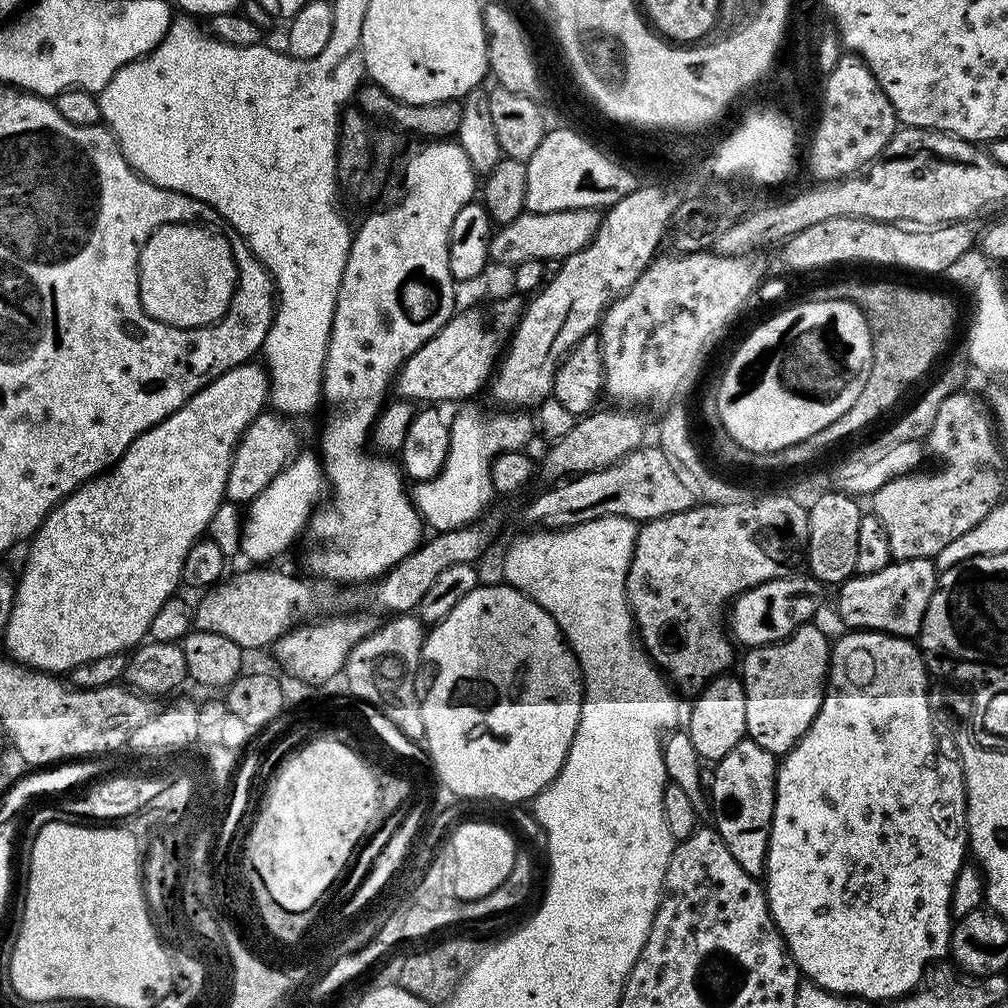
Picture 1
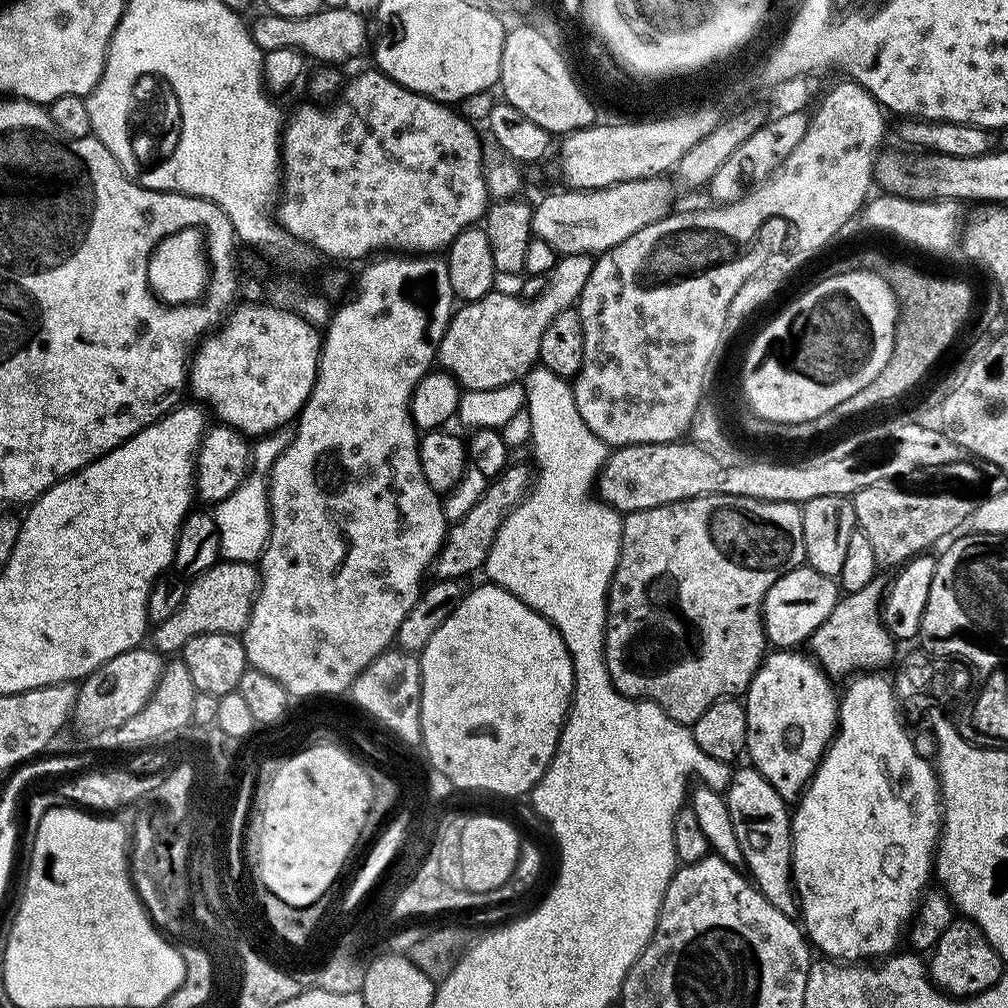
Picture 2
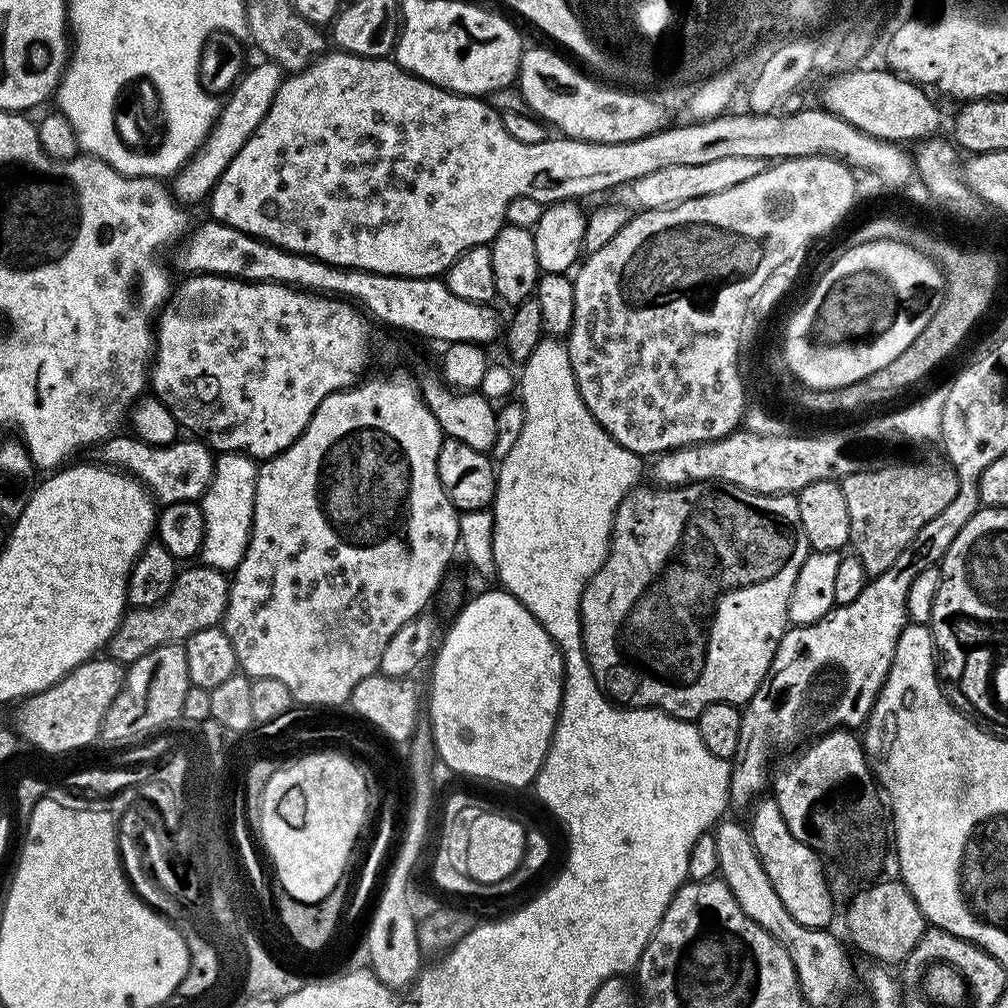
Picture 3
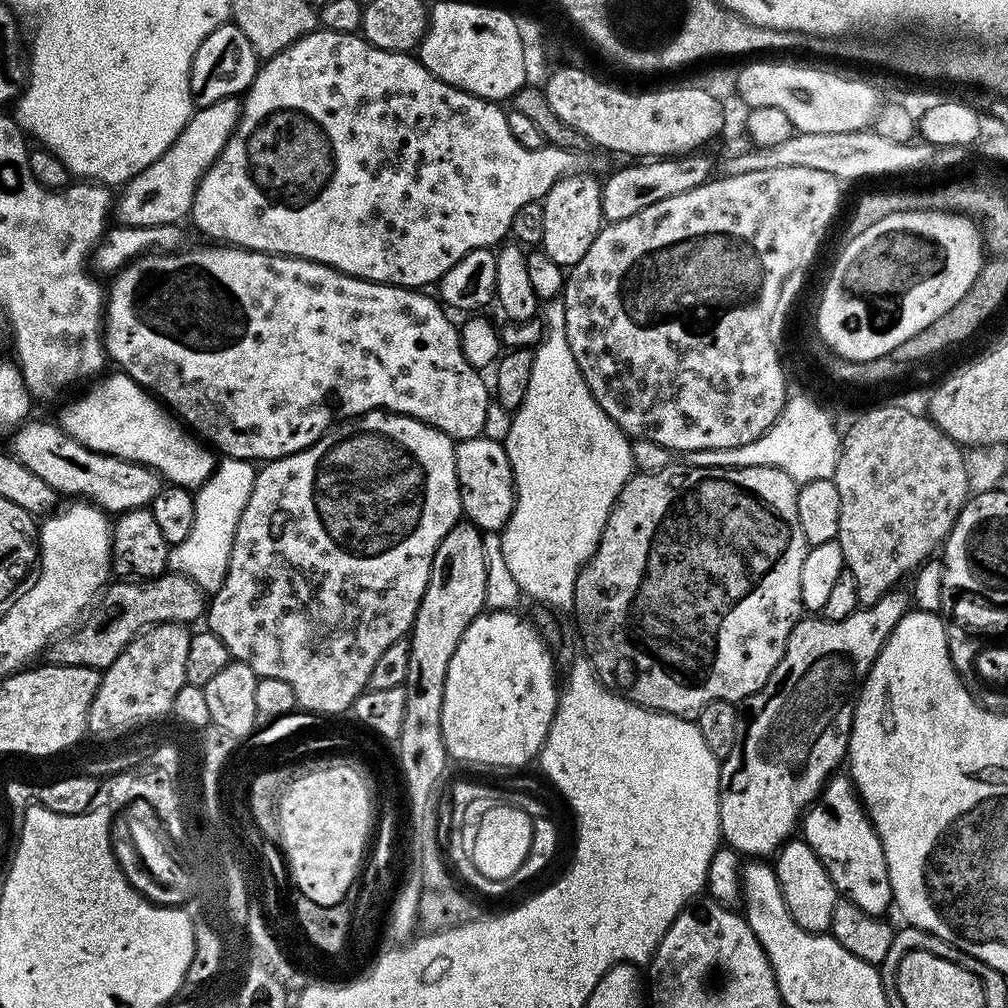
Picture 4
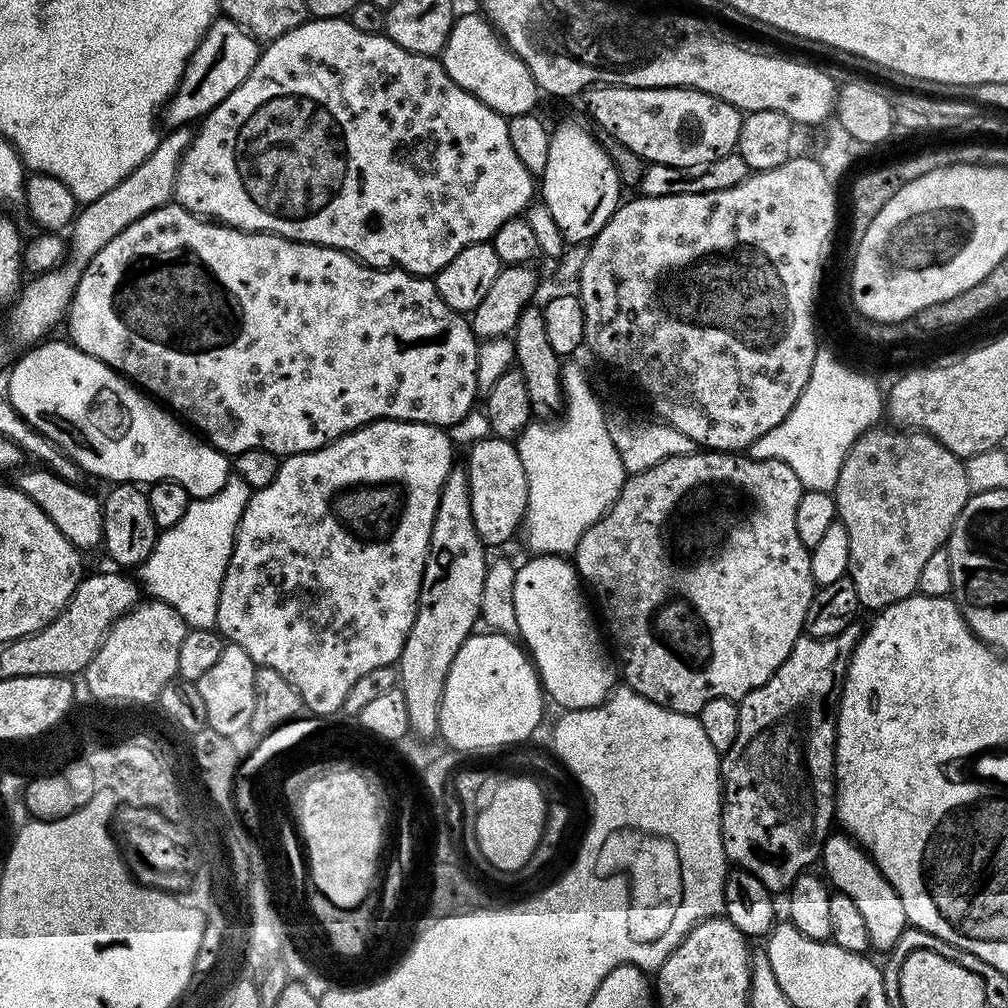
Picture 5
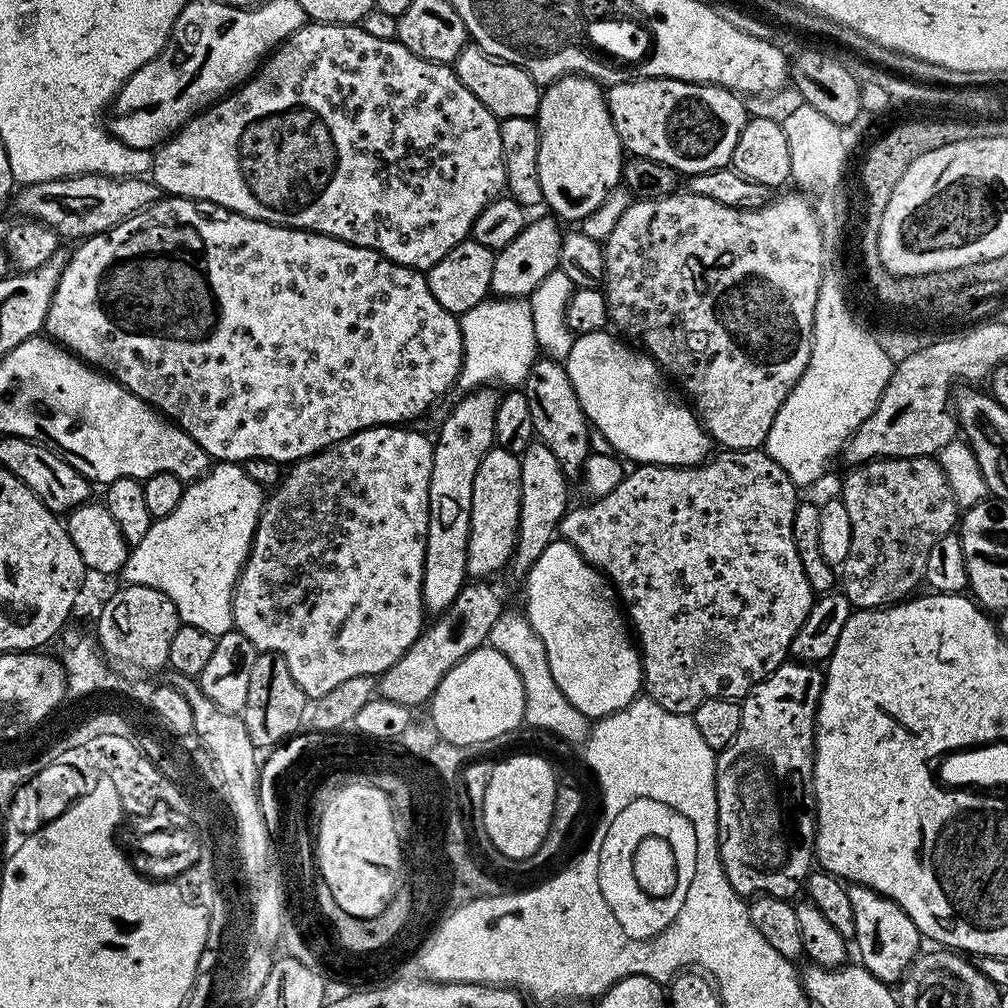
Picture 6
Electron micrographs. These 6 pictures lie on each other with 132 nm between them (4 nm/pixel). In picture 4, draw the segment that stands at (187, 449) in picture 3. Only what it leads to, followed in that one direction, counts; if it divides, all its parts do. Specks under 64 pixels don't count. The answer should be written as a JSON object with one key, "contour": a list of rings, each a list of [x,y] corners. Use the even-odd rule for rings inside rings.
{"contour":[[[29,419],[11,433],[10,452],[61,497],[79,498],[103,512],[119,514],[134,508],[147,508],[159,494],[162,477],[150,466],[90,450],[82,446],[82,442],[70,438],[70,434],[60,429],[59,423],[36,419]]]}

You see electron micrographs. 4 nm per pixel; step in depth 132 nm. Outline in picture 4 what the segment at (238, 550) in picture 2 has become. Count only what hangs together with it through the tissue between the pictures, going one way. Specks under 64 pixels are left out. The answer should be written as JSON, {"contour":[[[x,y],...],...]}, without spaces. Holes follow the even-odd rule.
{"contour":[[[233,456],[217,459],[216,467],[210,474],[209,480],[194,492],[196,498],[194,530],[190,530],[190,534],[186,534],[186,538],[181,544],[173,544],[168,549],[169,569],[190,578],[205,594],[216,592],[226,578],[230,550],[234,546],[234,534],[238,530],[238,518],[242,518],[242,510],[246,510],[246,502],[250,502],[250,490],[254,490],[257,471],[257,465],[251,460],[239,460]]]}

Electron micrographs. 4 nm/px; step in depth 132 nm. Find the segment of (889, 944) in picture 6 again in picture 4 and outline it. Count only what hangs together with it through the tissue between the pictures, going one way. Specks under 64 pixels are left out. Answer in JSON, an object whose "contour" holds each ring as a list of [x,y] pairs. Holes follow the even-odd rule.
{"contour":[[[836,774],[825,784],[816,801],[803,813],[802,839],[814,854],[818,854],[822,866],[826,866],[826,874],[830,874],[843,899],[854,902],[854,906],[871,916],[883,917],[884,911],[893,907],[886,854],[851,776]]]}

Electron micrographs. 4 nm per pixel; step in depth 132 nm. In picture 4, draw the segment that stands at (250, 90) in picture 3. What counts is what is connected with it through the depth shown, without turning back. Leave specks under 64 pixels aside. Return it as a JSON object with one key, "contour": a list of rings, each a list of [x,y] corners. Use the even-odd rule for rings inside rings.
{"contour":[[[237,97],[222,98],[205,108],[196,108],[186,122],[182,134],[146,170],[138,173],[119,189],[114,204],[114,216],[121,225],[130,227],[158,227],[180,224],[191,213],[194,194],[200,180],[222,154],[230,134],[240,120],[241,101]]]}

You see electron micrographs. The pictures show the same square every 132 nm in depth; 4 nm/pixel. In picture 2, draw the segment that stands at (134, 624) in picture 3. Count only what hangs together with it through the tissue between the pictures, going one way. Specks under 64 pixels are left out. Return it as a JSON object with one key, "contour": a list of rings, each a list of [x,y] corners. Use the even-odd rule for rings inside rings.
{"contour":[[[221,559],[219,564],[210,566],[210,570],[191,577],[182,598],[182,606],[178,606],[178,610],[174,610],[166,622],[151,629],[151,647],[161,654],[176,654],[183,650],[190,638],[198,634],[221,632],[235,636],[243,633],[259,590],[260,573],[255,563],[243,564],[237,560]]]}

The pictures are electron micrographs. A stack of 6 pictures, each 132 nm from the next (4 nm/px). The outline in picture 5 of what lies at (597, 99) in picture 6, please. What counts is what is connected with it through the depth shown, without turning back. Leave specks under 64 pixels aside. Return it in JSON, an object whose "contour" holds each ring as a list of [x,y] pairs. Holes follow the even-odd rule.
{"contour":[[[564,120],[551,129],[550,154],[542,177],[542,203],[550,210],[550,218],[558,226],[568,244],[589,243],[610,222],[622,203],[622,185],[614,170],[614,162],[606,154],[603,143],[572,120]]]}

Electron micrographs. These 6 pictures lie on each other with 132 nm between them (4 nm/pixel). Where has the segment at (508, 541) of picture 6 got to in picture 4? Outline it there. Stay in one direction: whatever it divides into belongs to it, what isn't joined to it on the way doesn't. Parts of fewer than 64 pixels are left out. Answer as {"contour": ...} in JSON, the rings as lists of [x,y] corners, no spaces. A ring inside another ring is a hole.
{"contour":[[[481,434],[469,440],[459,441],[456,444],[456,477],[460,487],[460,507],[463,515],[475,524],[481,533],[500,532],[511,516],[516,498],[515,480],[512,477],[510,460],[507,457],[507,450],[504,449],[503,443],[499,439],[497,441],[491,440],[488,434]]]}

